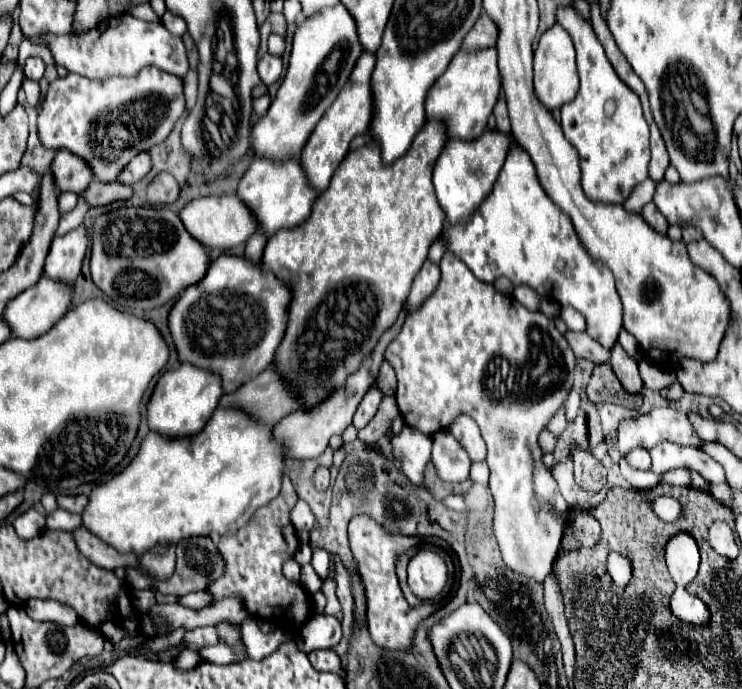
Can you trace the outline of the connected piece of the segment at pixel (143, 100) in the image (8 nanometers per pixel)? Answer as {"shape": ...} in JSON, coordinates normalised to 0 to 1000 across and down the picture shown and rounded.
{"shape":[[[194,99],[181,113],[121,116],[92,107],[67,119],[51,163],[51,200],[62,218],[94,218],[111,229],[129,261],[156,264],[170,235],[218,209],[235,177],[248,165],[245,113]]]}

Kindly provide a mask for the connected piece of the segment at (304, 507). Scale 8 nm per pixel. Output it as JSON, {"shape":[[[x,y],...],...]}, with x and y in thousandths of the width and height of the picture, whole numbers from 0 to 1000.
{"shape":[[[402,723],[399,734],[396,734],[394,743],[391,743],[391,758],[396,758],[396,763],[410,763],[412,769],[420,769],[423,755],[426,755],[426,752],[423,752],[418,734],[415,734],[407,723]]]}

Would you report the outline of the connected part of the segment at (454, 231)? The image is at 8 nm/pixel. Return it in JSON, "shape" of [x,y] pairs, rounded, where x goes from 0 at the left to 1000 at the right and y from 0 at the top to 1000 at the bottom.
{"shape":[[[690,212],[682,229],[682,241],[677,241],[666,276],[652,287],[650,299],[639,305],[633,322],[628,328],[606,328],[604,331],[604,363],[615,369],[628,386],[639,395],[639,401],[650,409],[663,412],[668,403],[685,403],[693,415],[712,415],[725,430],[744,430],[755,444],[771,444],[790,464],[790,482],[803,491],[814,505],[825,508],[838,479],[838,441],[833,435],[827,418],[827,401],[822,389],[811,386],[811,380],[801,380],[790,363],[784,363],[784,351],[779,351],[779,340],[774,340],[774,328],[768,328],[768,316],[736,287],[730,276],[720,238],[714,226],[701,215]]]}

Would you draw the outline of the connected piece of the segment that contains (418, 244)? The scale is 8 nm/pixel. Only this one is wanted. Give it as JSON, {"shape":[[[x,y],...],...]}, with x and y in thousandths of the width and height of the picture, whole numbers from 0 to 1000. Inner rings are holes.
{"shape":[[[577,174],[561,194],[550,224],[528,238],[518,238],[509,206],[496,203],[488,215],[464,229],[450,250],[442,276],[431,282],[418,316],[407,322],[407,328],[377,334],[364,343],[353,372],[356,392],[369,395],[388,409],[396,424],[385,488],[372,511],[372,531],[412,578],[412,592],[426,589],[453,560],[461,560],[469,543],[485,534],[491,517],[501,514],[512,488],[534,467],[542,441],[550,433],[555,406],[577,372],[577,360],[596,343],[601,308],[593,302],[585,282],[582,244],[601,206],[601,180],[593,174]]]}

